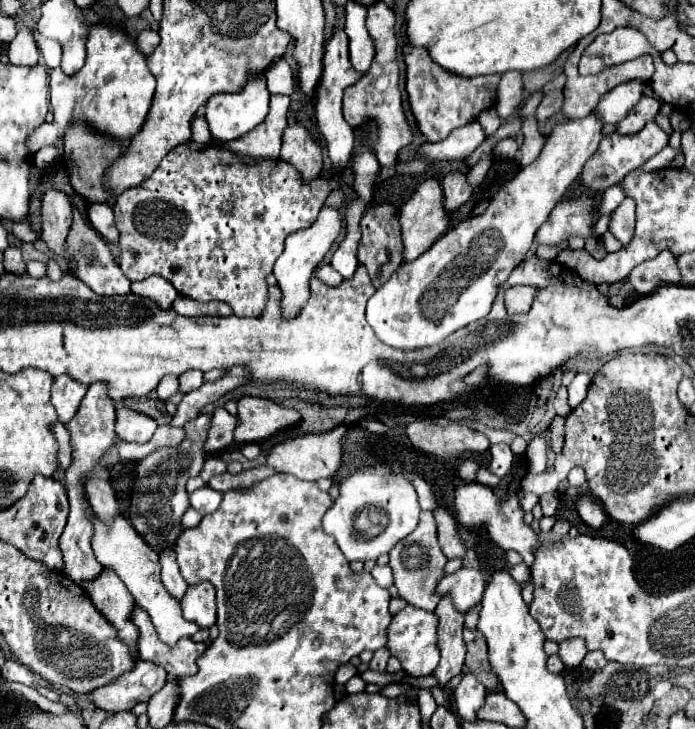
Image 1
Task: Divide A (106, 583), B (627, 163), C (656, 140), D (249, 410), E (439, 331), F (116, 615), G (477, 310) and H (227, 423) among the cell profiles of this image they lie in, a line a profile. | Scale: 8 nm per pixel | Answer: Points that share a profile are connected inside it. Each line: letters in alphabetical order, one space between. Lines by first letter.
A F
B C
D
E G
H

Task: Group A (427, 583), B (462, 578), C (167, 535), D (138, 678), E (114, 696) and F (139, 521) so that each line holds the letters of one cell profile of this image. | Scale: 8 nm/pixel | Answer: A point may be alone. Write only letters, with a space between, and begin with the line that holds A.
A
B
C F
D E

